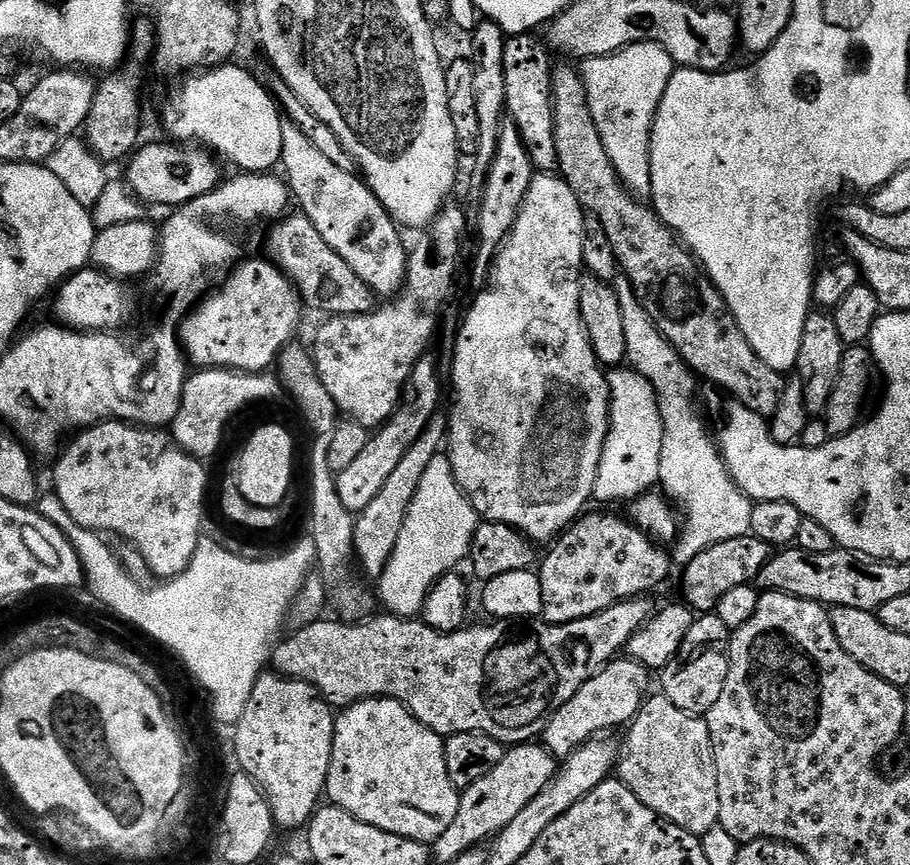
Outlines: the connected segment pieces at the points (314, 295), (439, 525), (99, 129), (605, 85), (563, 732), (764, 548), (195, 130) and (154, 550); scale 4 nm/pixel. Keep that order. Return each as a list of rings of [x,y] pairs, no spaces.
[[[303,214],[292,215],[285,215],[279,222],[271,225],[272,233],[268,236],[266,256],[296,285],[301,301],[307,307],[309,304],[310,307],[317,308],[320,312],[328,312],[324,314],[331,314],[332,316],[354,316],[373,311],[374,293],[368,284],[362,282],[362,278],[358,278],[358,274],[354,274],[354,270],[337,252],[330,250],[330,246],[326,244],[326,238],[322,238],[322,234],[318,234],[318,226],[314,226],[314,222],[310,222],[308,216]]]
[[[441,454],[426,466],[426,474],[422,474],[422,482],[414,494],[414,502],[406,514],[406,522],[402,522],[402,534],[398,534],[398,546],[390,554],[390,562],[386,570],[378,577],[378,600],[391,615],[401,618],[416,618],[424,611],[424,599],[428,591],[434,587],[441,576],[449,575],[459,560],[467,557],[472,550],[472,542],[476,539],[478,517],[476,509],[469,502],[464,491],[456,484],[452,473],[452,461]]]
[[[151,19],[140,20],[137,24],[135,21],[130,28],[130,47],[124,63],[119,68],[109,71],[104,81],[99,81],[94,102],[90,106],[88,121],[84,124],[82,132],[92,153],[102,161],[123,161],[131,157],[141,143],[140,91],[144,88],[144,67],[147,64],[149,67],[153,59],[156,41],[156,26]]]
[[[647,42],[643,44],[631,44],[626,46],[621,52],[615,52],[613,56],[595,56],[594,59],[587,61],[583,65],[582,75],[585,84],[588,85],[588,109],[590,114],[594,118],[594,126],[598,126],[598,134],[602,134],[602,142],[604,143],[604,149],[606,154],[616,166],[616,172],[619,174],[621,180],[628,185],[629,189],[636,194],[644,194],[640,192],[646,192],[646,194],[652,192],[652,175],[650,174],[650,154],[652,153],[652,124],[656,121],[656,111],[658,106],[662,102],[662,94],[666,94],[666,86],[670,82],[672,73],[674,71],[674,65],[670,54],[660,44],[649,44]]]
[[[617,658],[604,665],[599,672],[592,674],[578,690],[578,694],[570,698],[570,702],[566,702],[566,706],[553,714],[550,722],[546,722],[542,733],[544,747],[557,761],[563,762],[570,754],[574,754],[574,750],[578,750],[589,740],[597,739],[601,734],[608,734],[611,728],[623,729],[631,725],[649,695],[648,676],[649,669],[641,666],[637,660]]]
[[[751,534],[710,545],[682,568],[683,603],[696,614],[715,613],[718,602],[722,602],[722,597],[730,590],[734,590],[734,586],[753,583],[757,574],[762,570],[762,566],[766,566],[766,562],[772,555],[774,552],[769,544]]]
[[[229,62],[221,67],[192,74],[172,96],[172,101],[164,108],[164,128],[176,142],[195,142],[211,150],[217,157],[237,164],[244,174],[264,174],[280,160],[284,152],[284,124],[282,113],[272,98],[272,93],[264,88],[244,68],[235,68]]]
[[[103,420],[101,424],[93,424],[92,427],[83,429],[77,436],[80,437],[69,448],[67,445],[55,461],[55,464],[57,464],[54,494],[60,499],[62,506],[66,506],[70,518],[74,518],[74,522],[78,522],[82,527],[88,528],[94,533],[109,534],[108,532],[117,532],[122,539],[129,540],[140,551],[145,566],[156,575],[156,578],[171,578],[185,572],[190,566],[196,548],[200,545],[202,539],[200,523],[204,520],[204,495],[208,492],[208,472],[204,469],[205,465],[197,460],[195,456],[184,451],[167,431],[135,424],[125,424],[122,420]]]

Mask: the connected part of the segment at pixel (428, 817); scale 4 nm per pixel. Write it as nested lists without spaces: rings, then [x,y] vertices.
[[[373,698],[370,700],[359,700],[357,704],[349,704],[336,716],[336,729],[334,730],[334,746],[332,747],[332,757],[328,767],[328,787],[326,796],[335,807],[349,812],[354,818],[366,822],[370,826],[378,826],[378,830],[386,830],[390,834],[398,834],[402,838],[417,840],[426,845],[431,845],[454,822],[454,818],[460,809],[460,792],[450,782],[450,774],[446,770],[446,754],[444,753],[445,737],[440,736],[434,730],[427,728],[418,717],[412,715],[399,700],[389,700],[387,698]]]

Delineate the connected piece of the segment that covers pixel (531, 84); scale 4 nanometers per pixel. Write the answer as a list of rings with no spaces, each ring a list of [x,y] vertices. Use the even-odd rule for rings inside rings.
[[[532,34],[522,36],[508,36],[506,40],[506,58],[504,69],[506,70],[506,86],[512,90],[508,94],[506,105],[507,115],[511,123],[520,131],[520,137],[524,140],[533,169],[542,172],[556,172],[560,167],[558,158],[558,146],[556,145],[556,127],[554,126],[554,114],[552,113],[552,82],[553,61],[548,61],[550,52],[543,43],[536,41]],[[516,88],[524,88],[516,93]]]

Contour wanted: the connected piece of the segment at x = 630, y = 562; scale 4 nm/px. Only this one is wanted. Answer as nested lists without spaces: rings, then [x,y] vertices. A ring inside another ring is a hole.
[[[608,510],[600,511],[604,512],[589,511],[581,515],[549,547],[553,548],[548,557],[539,561],[542,616],[549,624],[569,624],[597,616],[621,600],[643,597],[651,588],[658,587],[674,568],[673,557],[664,553],[660,549],[663,547],[631,519],[611,516]]]

